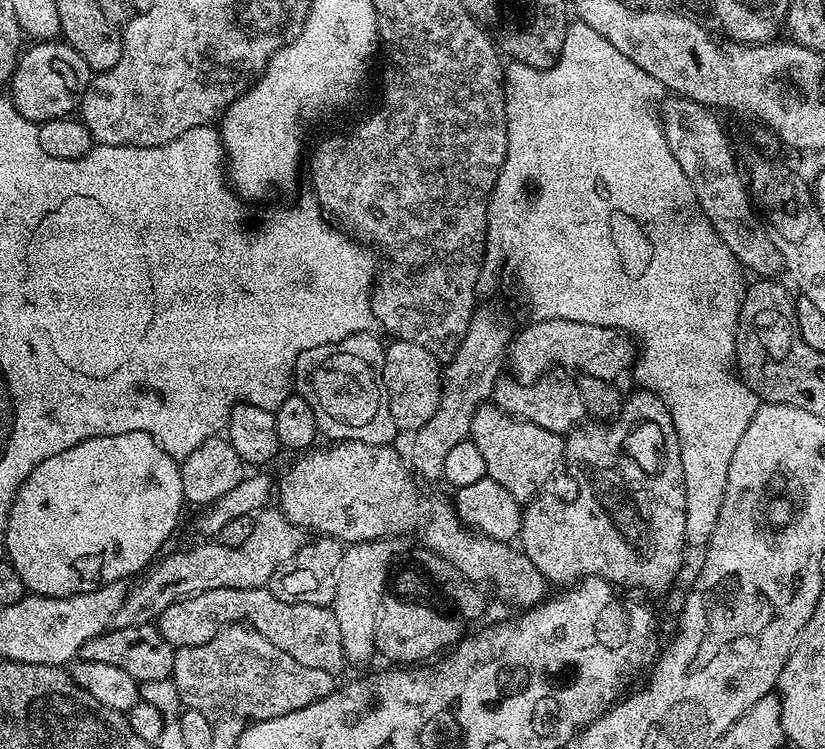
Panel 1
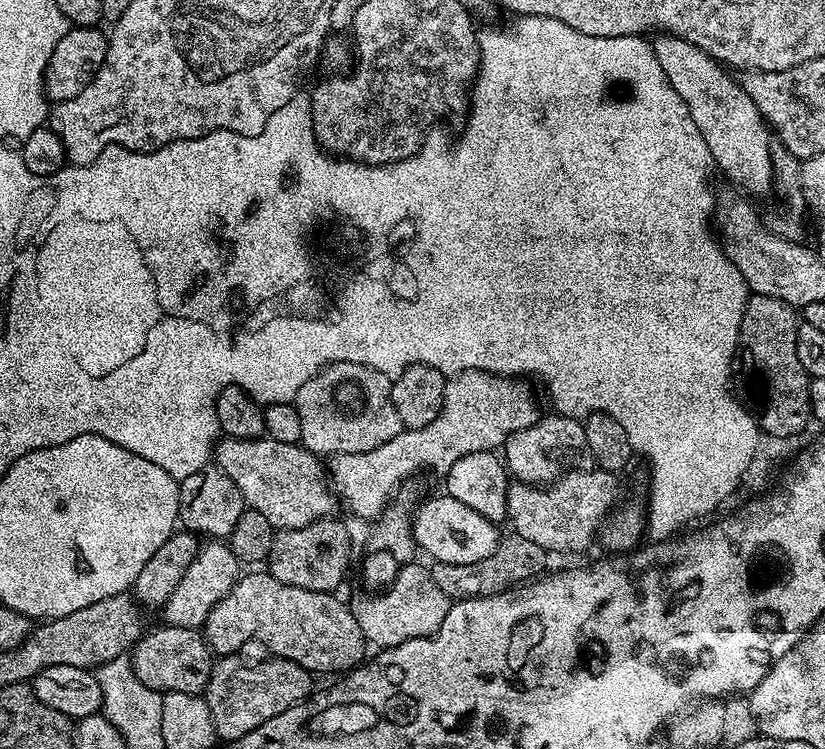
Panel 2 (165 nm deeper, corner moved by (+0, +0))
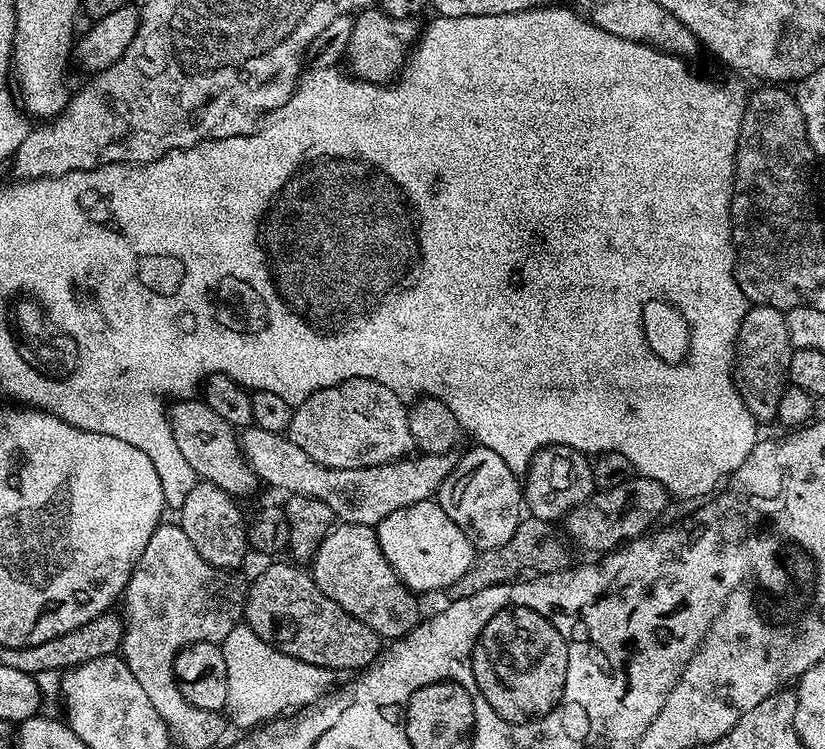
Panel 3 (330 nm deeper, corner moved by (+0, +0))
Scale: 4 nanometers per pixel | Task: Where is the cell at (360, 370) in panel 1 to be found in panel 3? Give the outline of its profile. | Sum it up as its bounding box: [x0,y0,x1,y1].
[286,378,414,468]

